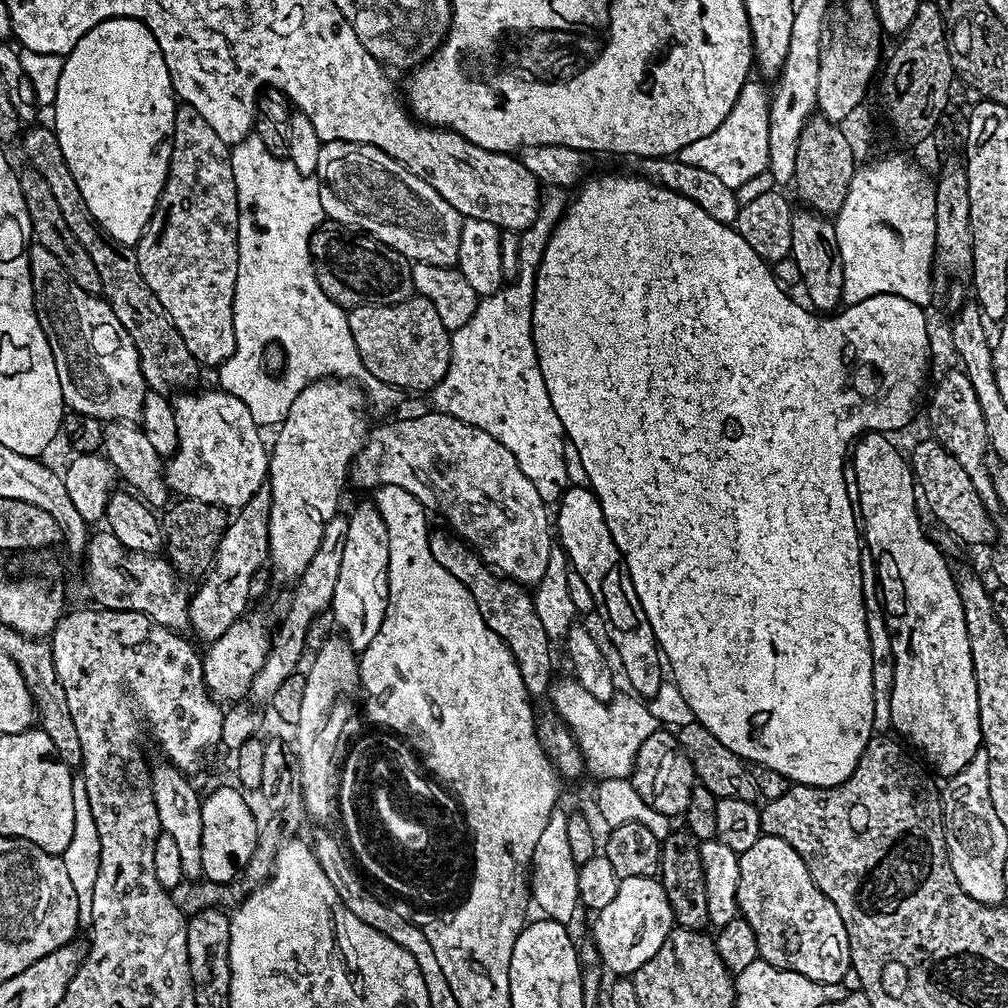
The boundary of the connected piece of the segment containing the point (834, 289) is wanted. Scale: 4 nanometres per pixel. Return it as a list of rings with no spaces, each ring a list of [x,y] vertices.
[[[796,210],[792,213],[792,255],[790,264],[796,267],[804,283],[807,303],[817,313],[832,314],[841,307],[844,299],[842,290],[842,254],[838,250],[836,225],[827,215],[811,210]]]

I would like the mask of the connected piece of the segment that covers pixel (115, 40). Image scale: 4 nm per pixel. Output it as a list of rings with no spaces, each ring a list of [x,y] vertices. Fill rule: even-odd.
[[[129,16],[104,20],[89,30],[76,43],[74,50],[64,57],[54,105],[55,134],[61,142],[80,140],[76,149],[70,152],[74,161],[70,163],[70,174],[74,174],[74,182],[80,184],[78,191],[82,194],[82,202],[86,202],[86,210],[100,214],[103,208],[124,208],[128,200],[136,196],[136,224],[129,226],[129,236],[126,236],[127,243],[133,246],[140,241],[140,233],[146,230],[168,177],[177,107],[178,97],[172,89],[170,70],[156,41],[156,34],[140,20]],[[88,140],[100,141],[92,148]]]

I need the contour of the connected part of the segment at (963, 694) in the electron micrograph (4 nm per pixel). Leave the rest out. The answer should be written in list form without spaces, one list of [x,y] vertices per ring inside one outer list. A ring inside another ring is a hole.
[[[869,430],[855,441],[854,447],[850,452],[850,476],[854,481],[854,500],[858,505],[859,519],[862,521],[862,540],[866,545],[866,551],[876,559],[876,579],[880,582],[880,595],[884,602],[884,617],[886,618],[886,626],[888,627],[892,653],[894,654],[894,690],[890,694],[890,718],[892,719],[892,728],[895,731],[900,731],[901,734],[899,733],[899,735],[913,749],[916,747],[941,772],[941,777],[947,778],[961,772],[978,755],[982,748],[980,719],[978,718],[978,686],[974,678],[974,666],[972,665],[972,655],[970,654],[970,638],[966,630],[962,598],[958,594],[958,586],[956,585],[957,577],[955,575],[952,576],[952,568],[948,565],[949,557],[941,552],[940,547],[936,545],[936,541],[931,535],[927,536],[924,533],[924,524],[920,521],[919,510],[916,509],[916,500],[918,504],[918,481],[912,471],[912,465],[906,459],[905,453],[903,456],[884,436],[887,435],[883,431]]]

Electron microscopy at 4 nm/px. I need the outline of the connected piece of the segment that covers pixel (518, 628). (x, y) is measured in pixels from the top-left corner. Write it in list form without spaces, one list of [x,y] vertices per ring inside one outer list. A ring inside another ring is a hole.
[[[433,531],[428,537],[430,554],[434,554],[434,562],[438,562],[442,570],[450,570],[450,574],[454,574],[454,578],[458,578],[458,582],[462,582],[462,586],[470,590],[478,606],[478,614],[486,618],[486,626],[490,626],[490,630],[494,630],[494,634],[502,638],[502,642],[516,659],[516,665],[522,674],[522,682],[528,687],[529,693],[536,697],[542,695],[548,687],[549,691],[554,684],[554,679],[552,680],[554,644],[549,640],[546,630],[542,630],[538,610],[534,610],[532,592],[525,585],[515,584],[514,581],[506,580],[493,572],[470,545],[451,531],[443,531]]]

